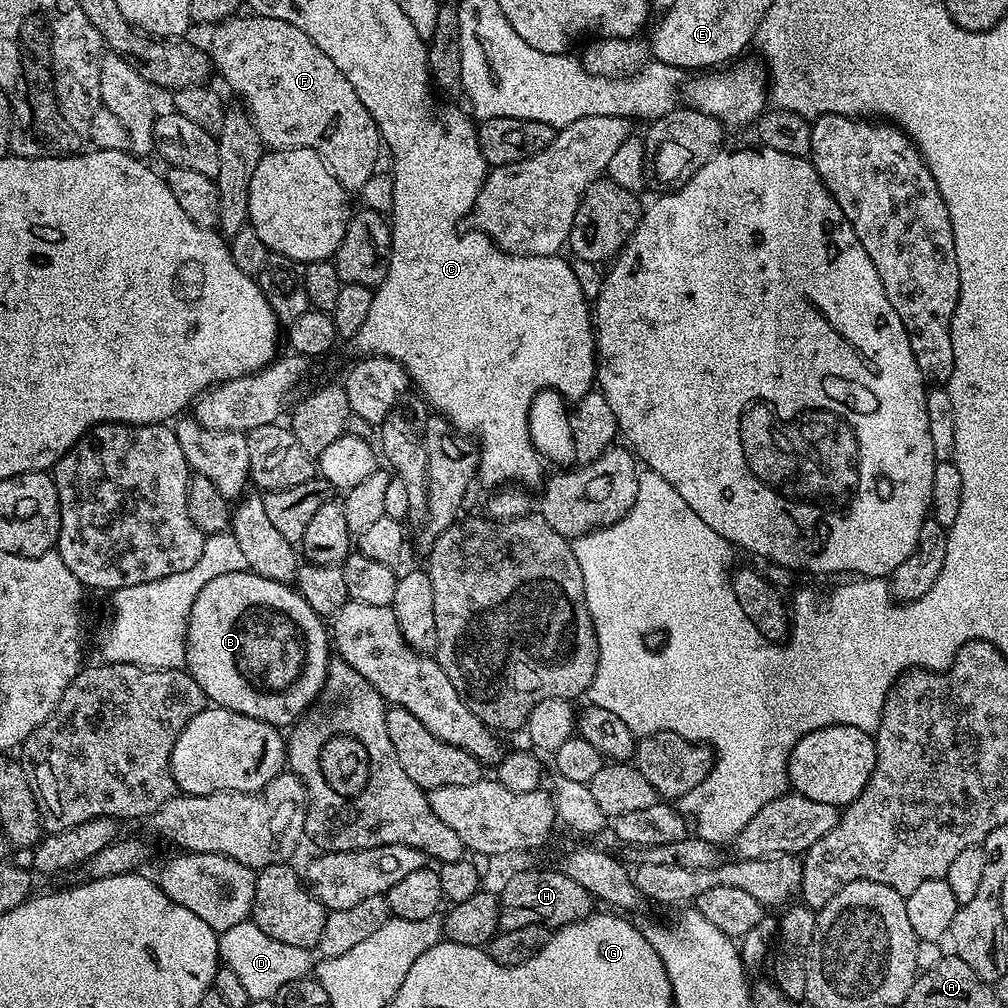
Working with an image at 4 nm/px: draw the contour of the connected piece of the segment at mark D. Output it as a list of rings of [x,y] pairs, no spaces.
[[[251,920],[219,933],[219,950],[221,961],[238,974],[251,1000],[273,999],[286,982],[305,979],[314,962],[309,949],[278,942],[264,934]]]

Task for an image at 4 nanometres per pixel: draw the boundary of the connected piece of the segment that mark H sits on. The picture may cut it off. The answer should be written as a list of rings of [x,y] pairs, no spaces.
[[[528,868],[525,872],[516,872],[505,882],[504,889],[499,889],[501,929],[518,930],[522,926],[546,924],[555,930],[562,924],[572,924],[592,915],[593,896],[583,886],[578,886],[574,878],[552,868]]]

